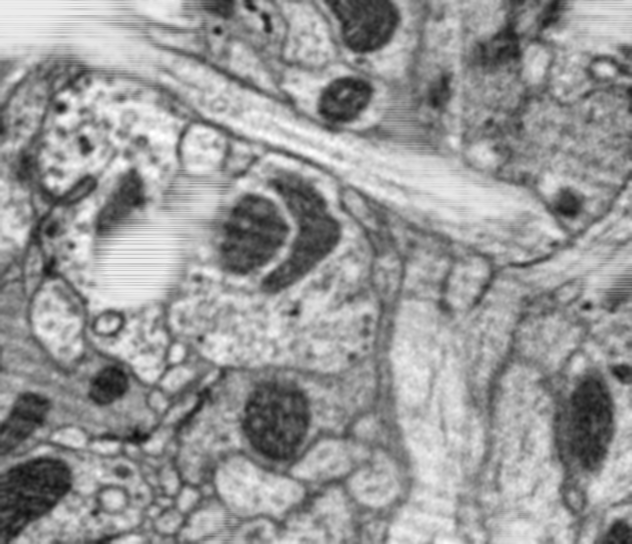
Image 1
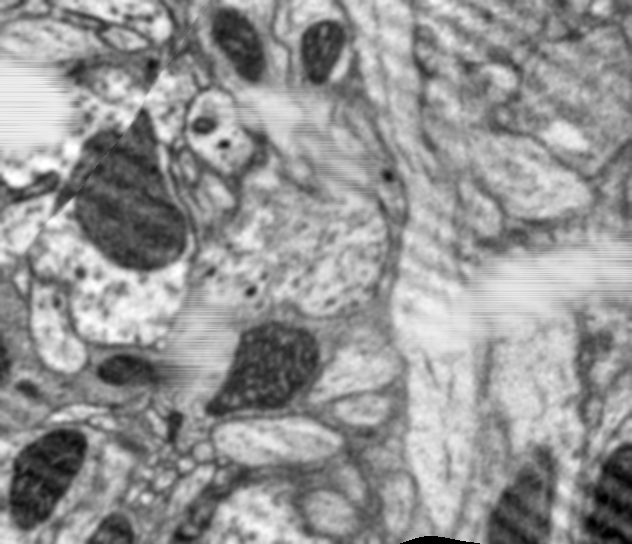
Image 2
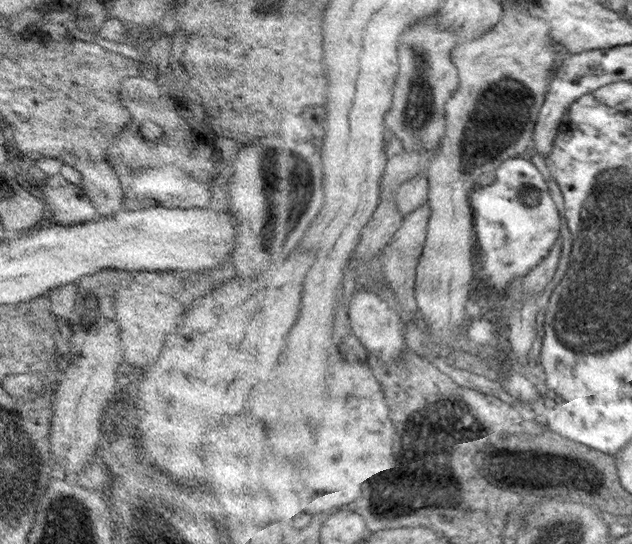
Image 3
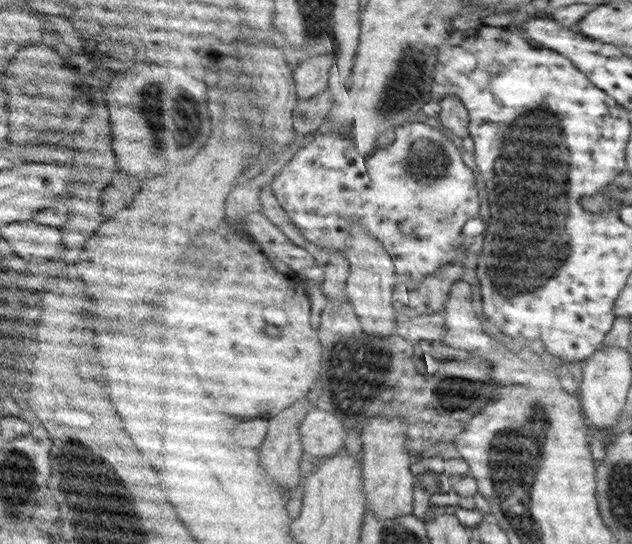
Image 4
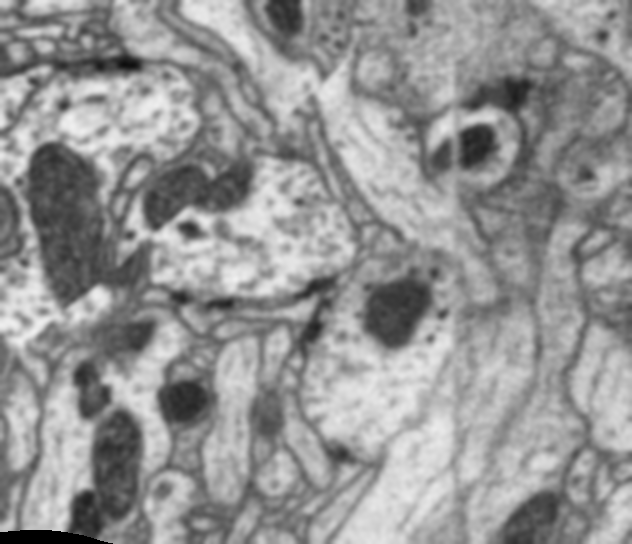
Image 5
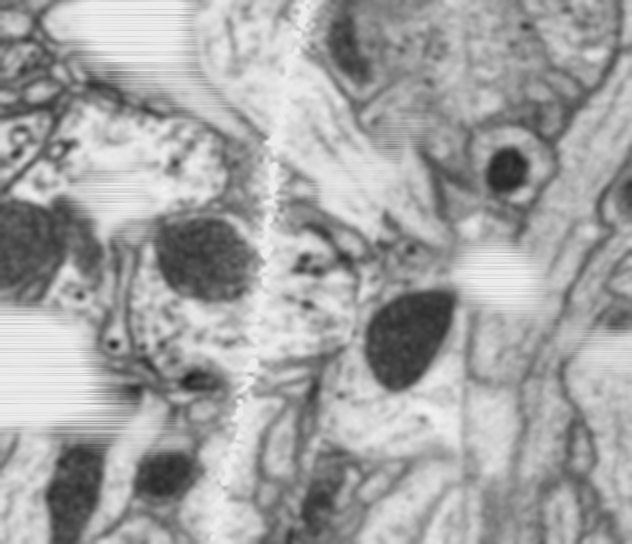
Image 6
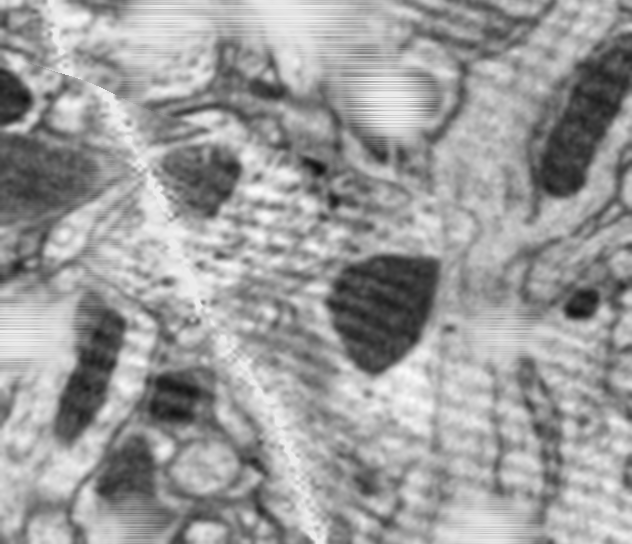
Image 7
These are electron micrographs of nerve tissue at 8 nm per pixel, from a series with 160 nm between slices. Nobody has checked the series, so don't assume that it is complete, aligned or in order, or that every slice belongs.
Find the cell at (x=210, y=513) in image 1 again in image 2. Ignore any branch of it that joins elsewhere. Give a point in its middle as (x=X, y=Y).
(x=189, y=488)

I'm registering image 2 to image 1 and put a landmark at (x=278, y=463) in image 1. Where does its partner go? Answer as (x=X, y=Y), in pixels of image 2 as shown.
(x=275, y=403)

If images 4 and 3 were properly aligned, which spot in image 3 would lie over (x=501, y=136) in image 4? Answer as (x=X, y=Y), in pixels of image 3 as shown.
(x=595, y=179)

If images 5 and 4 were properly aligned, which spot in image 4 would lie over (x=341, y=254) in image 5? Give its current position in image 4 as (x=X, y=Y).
(x=281, y=211)

